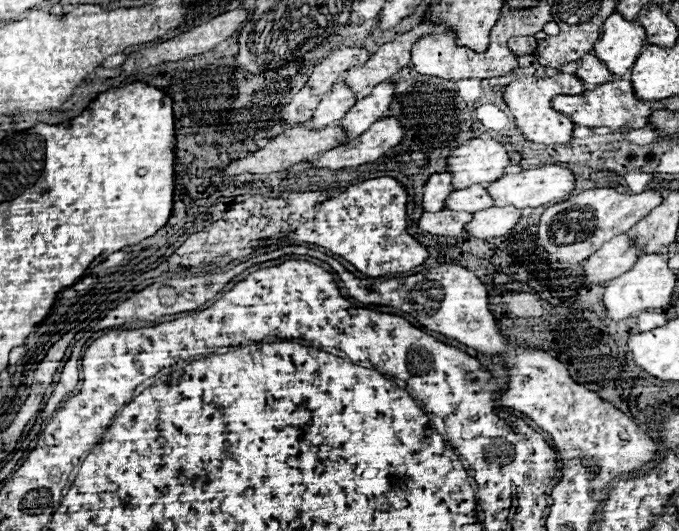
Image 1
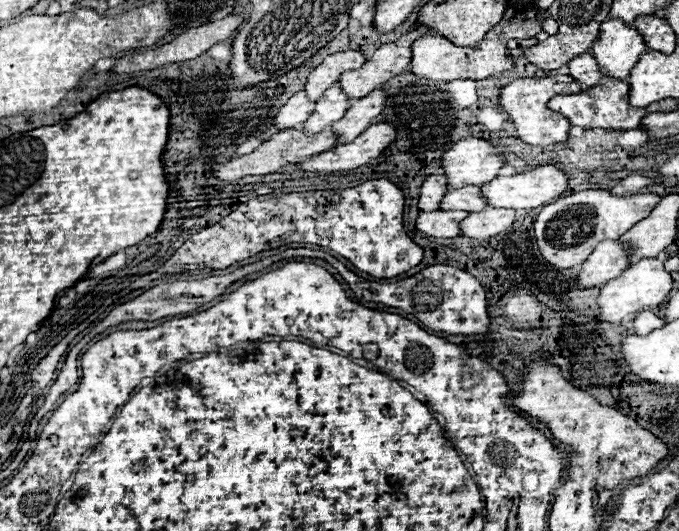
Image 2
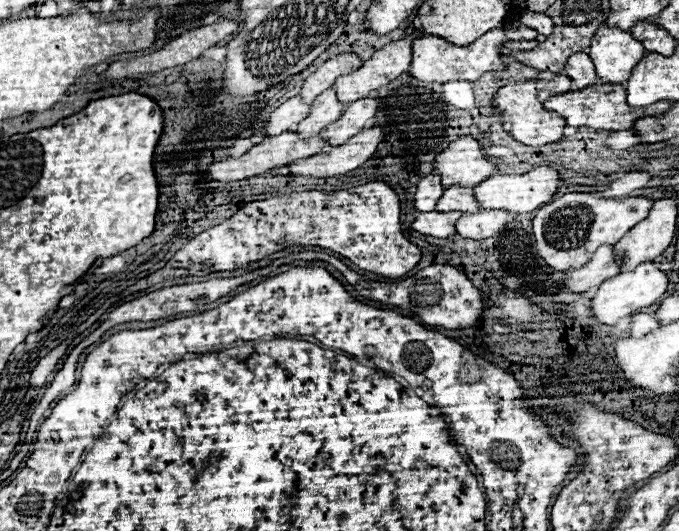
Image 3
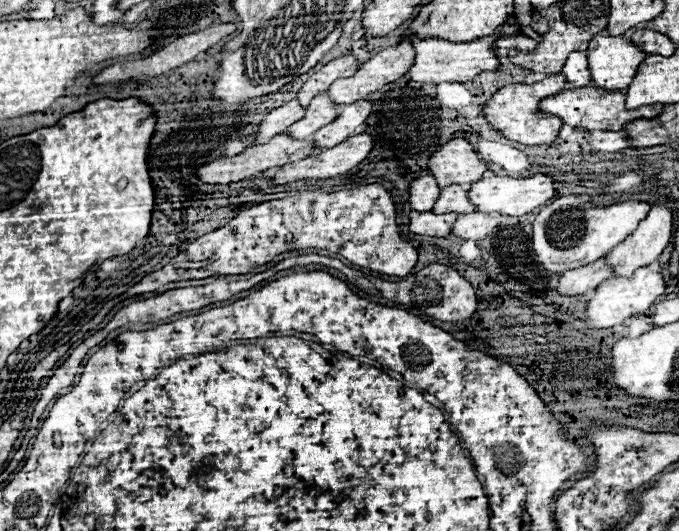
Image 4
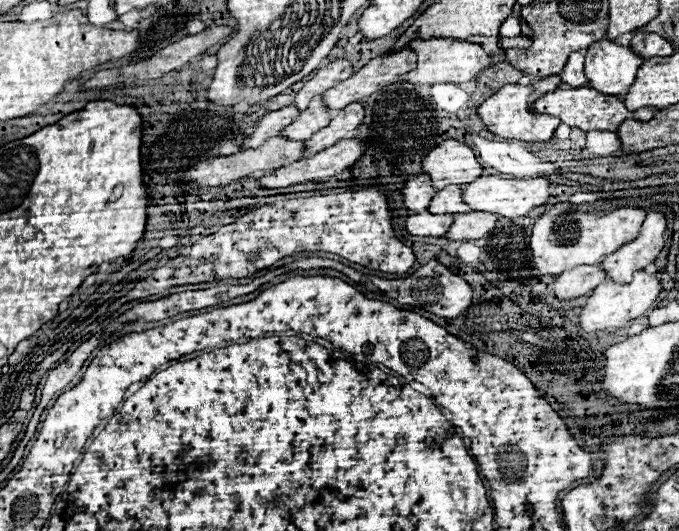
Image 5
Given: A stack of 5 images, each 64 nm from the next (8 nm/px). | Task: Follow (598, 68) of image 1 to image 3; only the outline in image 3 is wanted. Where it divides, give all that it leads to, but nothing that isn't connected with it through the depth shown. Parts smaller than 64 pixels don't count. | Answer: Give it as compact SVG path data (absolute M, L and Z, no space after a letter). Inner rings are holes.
M586 52L572 54L572 58L568 58L564 70L566 70L566 76L574 80L576 88L586 88L586 86L592 86L598 82L596 68Z

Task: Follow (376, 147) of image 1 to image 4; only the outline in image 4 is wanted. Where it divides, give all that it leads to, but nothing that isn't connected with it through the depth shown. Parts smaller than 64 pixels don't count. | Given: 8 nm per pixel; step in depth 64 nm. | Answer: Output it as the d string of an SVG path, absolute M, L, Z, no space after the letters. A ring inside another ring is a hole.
M366 132L356 134L348 138L348 142L342 142L340 146L322 150L320 154L308 156L300 162L292 162L292 166L282 166L282 170L274 176L274 184L288 184L306 178L324 180L334 178L338 174L346 174L362 160L366 160L372 148L374 148L372 134Z

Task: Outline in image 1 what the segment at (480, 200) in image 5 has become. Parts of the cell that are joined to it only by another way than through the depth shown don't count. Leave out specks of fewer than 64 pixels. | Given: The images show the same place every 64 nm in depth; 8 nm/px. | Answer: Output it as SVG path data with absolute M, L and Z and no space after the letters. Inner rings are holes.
M546 164L532 170L522 170L518 174L506 174L504 178L488 186L488 194L492 194L492 198L496 200L496 206L512 204L516 208L538 208L544 204L556 204L568 200L574 192L574 182L576 176L568 168L562 168L558 164Z

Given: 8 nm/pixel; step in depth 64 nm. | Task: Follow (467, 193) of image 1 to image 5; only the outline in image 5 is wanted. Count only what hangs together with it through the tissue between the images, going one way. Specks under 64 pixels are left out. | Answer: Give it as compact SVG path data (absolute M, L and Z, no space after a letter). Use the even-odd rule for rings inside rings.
M446 186L432 198L428 210L432 214L466 214L472 208L462 200L462 186Z

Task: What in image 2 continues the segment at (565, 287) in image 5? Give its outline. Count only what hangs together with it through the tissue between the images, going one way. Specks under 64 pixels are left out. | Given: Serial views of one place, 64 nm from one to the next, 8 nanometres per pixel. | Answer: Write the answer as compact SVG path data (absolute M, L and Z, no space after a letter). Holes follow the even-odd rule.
M608 240L600 242L600 246L596 246L596 250L586 258L576 280L580 288L600 288L610 278L620 276L626 268L630 268L628 250L620 240Z

